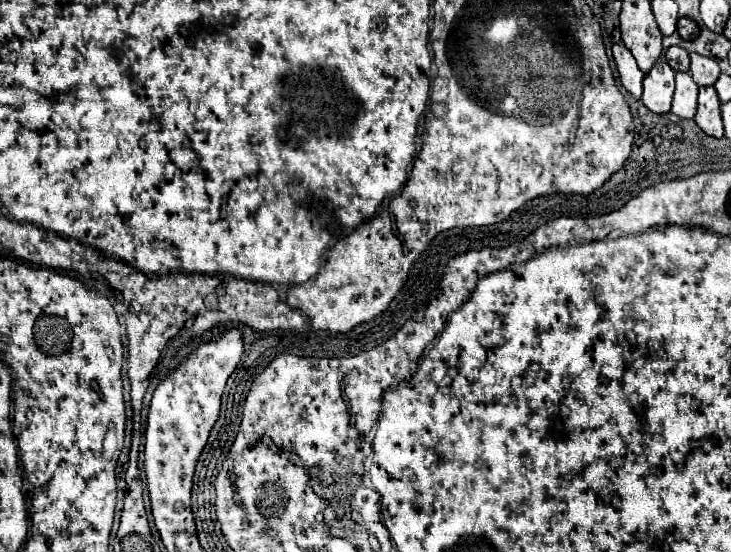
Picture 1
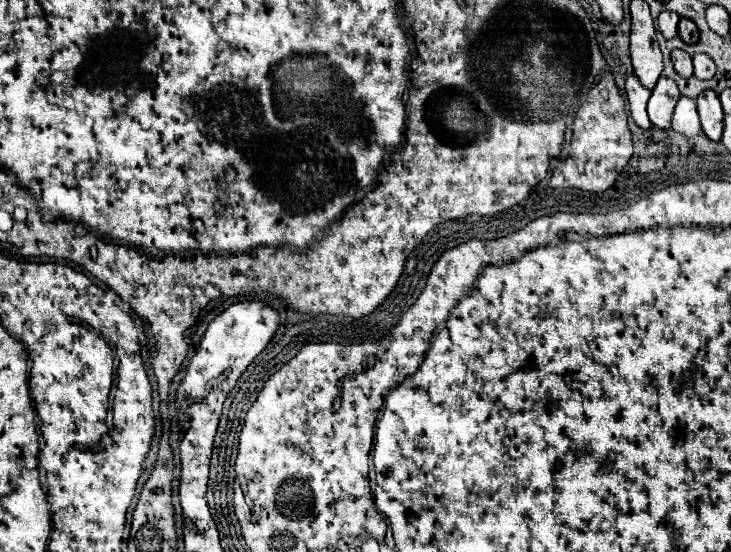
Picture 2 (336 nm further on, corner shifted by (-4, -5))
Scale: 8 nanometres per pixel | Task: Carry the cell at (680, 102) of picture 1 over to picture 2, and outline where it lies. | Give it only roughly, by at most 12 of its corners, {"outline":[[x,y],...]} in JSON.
{"outline":[[680,96],[672,128],[684,136],[700,132],[696,100]]}

